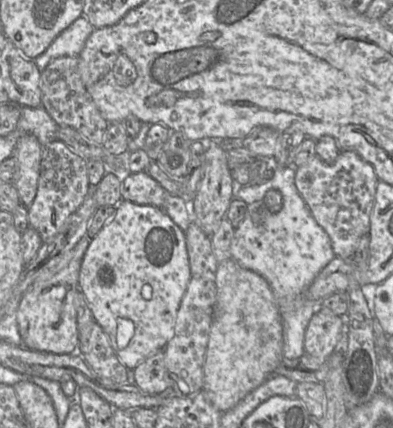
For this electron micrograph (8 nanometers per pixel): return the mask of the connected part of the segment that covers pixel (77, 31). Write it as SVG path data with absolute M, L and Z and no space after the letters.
M80 16L64 29L41 55L34 59L37 67L42 71L56 58L78 57L94 29L85 16Z

